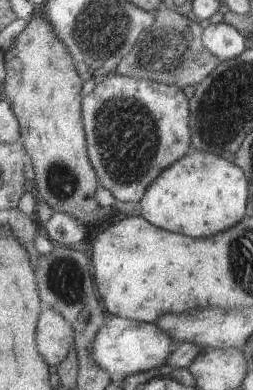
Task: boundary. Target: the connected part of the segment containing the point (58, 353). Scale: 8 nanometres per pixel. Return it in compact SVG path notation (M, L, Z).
M44 310L38 324L38 346L50 366L60 368L76 344L76 330L58 310Z

